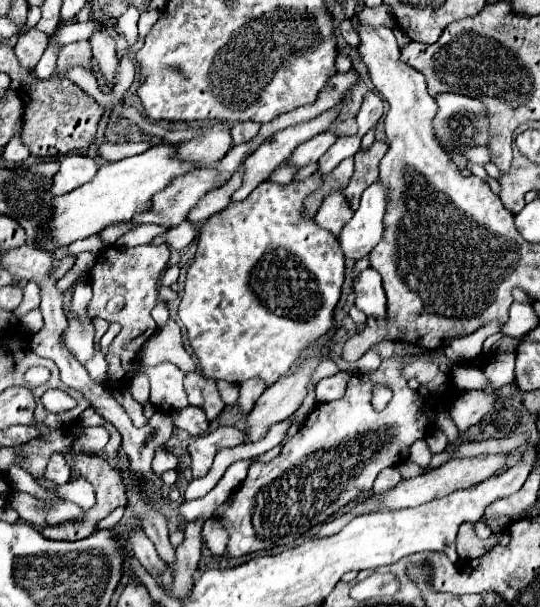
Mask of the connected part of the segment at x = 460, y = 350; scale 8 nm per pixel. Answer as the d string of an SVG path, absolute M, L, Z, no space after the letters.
M490 321L486 323L480 331L476 331L474 335L468 335L468 337L460 337L460 339L454 339L446 349L446 357L454 363L460 363L462 359L470 359L470 357L476 357L480 351L482 351L482 343L488 335L492 333L498 333L502 329L502 323L500 321Z

